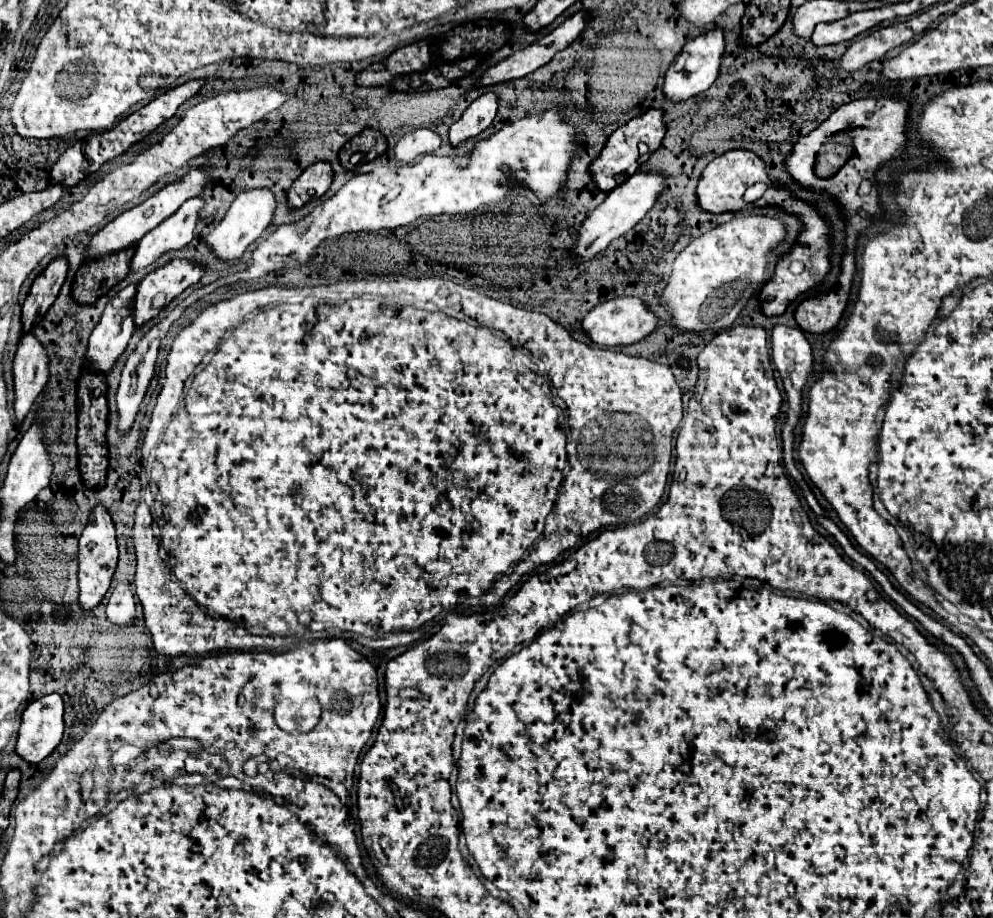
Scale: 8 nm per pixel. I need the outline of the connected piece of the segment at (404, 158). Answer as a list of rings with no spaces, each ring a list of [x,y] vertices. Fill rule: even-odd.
[[[415,129],[399,139],[399,143],[393,149],[393,159],[401,165],[409,165],[419,155],[427,155],[427,153],[437,151],[439,145],[441,145],[441,139],[435,131]]]

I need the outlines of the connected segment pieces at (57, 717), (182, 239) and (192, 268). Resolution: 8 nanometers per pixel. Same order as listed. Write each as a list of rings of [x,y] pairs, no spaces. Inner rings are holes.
[[[57,693],[43,695],[23,711],[15,753],[29,763],[41,763],[61,743],[61,737],[63,699]]]
[[[193,197],[185,201],[171,217],[167,217],[161,225],[151,229],[137,245],[133,259],[129,263],[129,271],[135,273],[139,269],[149,267],[155,263],[157,257],[169,251],[179,251],[187,247],[193,241],[195,235],[195,223],[199,209],[203,207],[203,201],[199,197]]]
[[[171,261],[165,267],[149,273],[139,285],[137,285],[137,293],[135,293],[135,303],[133,303],[133,319],[135,319],[135,327],[145,325],[147,321],[155,319],[153,315],[157,315],[157,309],[151,309],[151,299],[157,293],[165,293],[167,295],[167,303],[171,303],[177,295],[181,295],[187,287],[191,287],[193,283],[197,283],[203,275],[203,269],[191,261]]]

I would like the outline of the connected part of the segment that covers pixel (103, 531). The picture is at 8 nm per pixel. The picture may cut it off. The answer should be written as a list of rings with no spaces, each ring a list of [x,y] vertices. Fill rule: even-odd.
[[[103,507],[95,509],[95,521],[85,527],[79,537],[79,605],[83,609],[95,609],[113,579],[117,567],[117,541],[115,541],[115,527],[109,513]]]

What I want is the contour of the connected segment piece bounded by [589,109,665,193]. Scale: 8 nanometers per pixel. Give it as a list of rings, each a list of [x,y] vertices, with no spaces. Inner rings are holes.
[[[649,109],[641,117],[635,117],[629,123],[621,125],[617,131],[613,131],[609,135],[603,151],[599,153],[599,157],[589,165],[589,173],[591,173],[591,181],[593,181],[595,189],[609,193],[613,187],[617,187],[619,183],[629,179],[649,159],[649,153],[659,149],[663,135],[665,135],[665,121],[663,121],[661,109]],[[641,143],[647,145],[647,153],[639,151]]]

